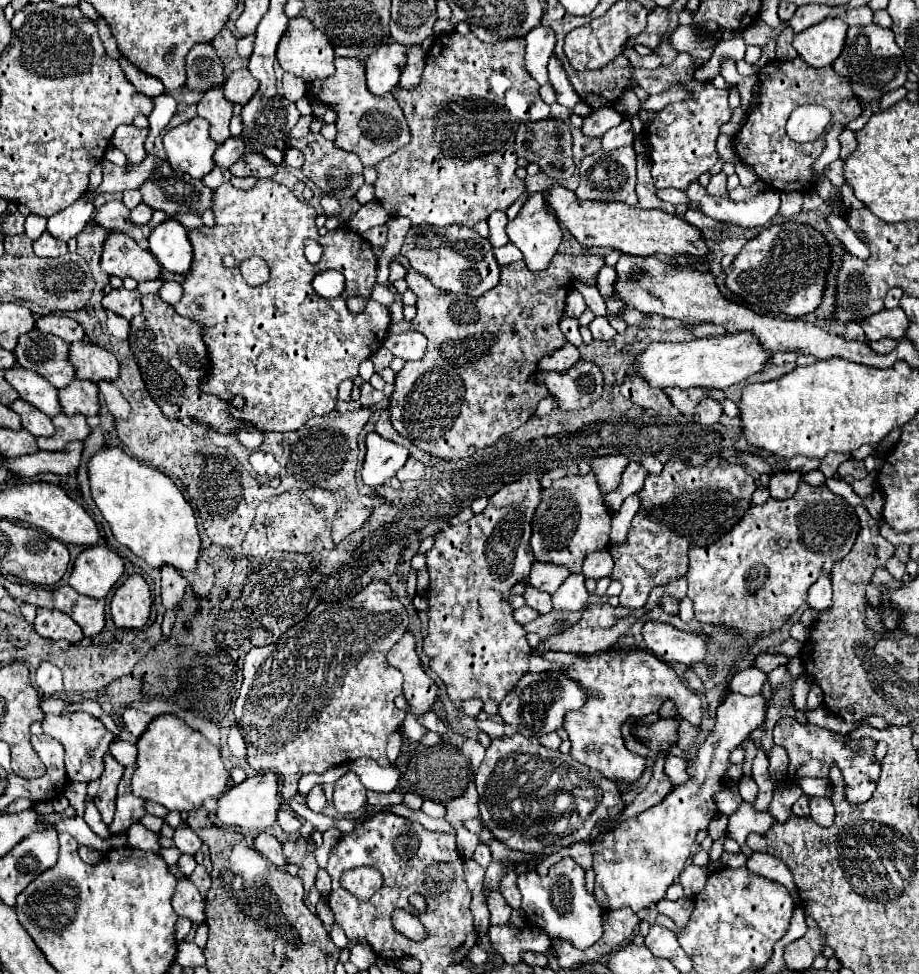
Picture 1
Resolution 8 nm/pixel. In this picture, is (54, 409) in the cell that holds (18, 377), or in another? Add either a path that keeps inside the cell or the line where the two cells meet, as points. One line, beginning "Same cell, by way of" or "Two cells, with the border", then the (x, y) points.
Same cell, by way of (47, 397)

